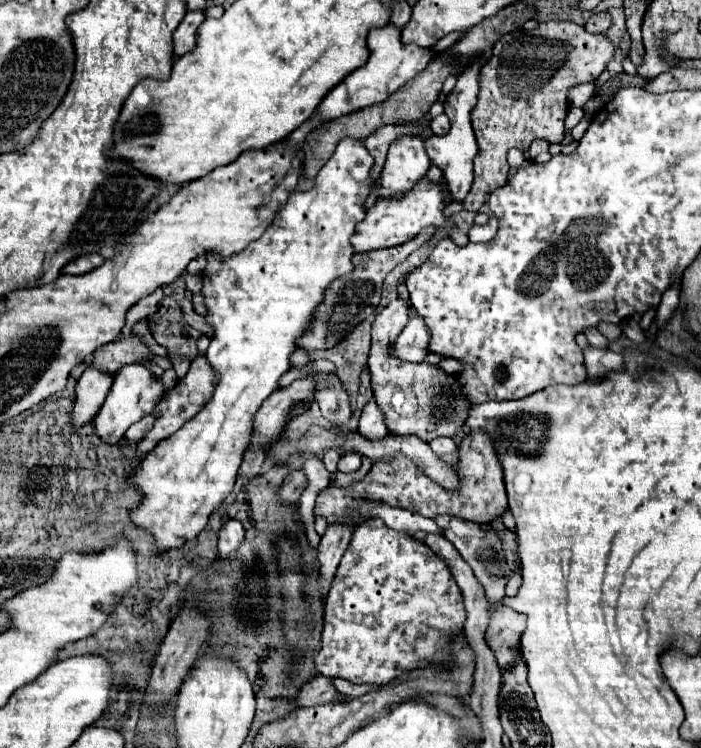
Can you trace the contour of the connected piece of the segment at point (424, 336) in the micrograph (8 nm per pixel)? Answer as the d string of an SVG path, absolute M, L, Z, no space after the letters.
M413 316L405 330L393 340L393 356L401 358L403 362L421 362L427 352L429 330L419 316Z

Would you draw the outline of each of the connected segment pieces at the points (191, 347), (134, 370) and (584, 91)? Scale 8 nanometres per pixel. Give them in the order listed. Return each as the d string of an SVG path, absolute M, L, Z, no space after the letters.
M173 298L165 300L167 304L157 310L157 314L149 316L149 330L155 342L177 356L187 356L189 360L199 356L197 340L199 332L193 330L187 322L183 322L181 304Z
M143 364L123 366L113 380L113 386L107 394L107 400L105 400L103 408L99 410L99 414L93 420L97 436L103 442L121 442L127 428L135 422L139 422L145 414L151 414L153 408L157 406L157 402L161 400L161 396L163 396L161 380L147 366L143 366Z
M581 84L569 90L569 106L583 106L595 94L595 84Z

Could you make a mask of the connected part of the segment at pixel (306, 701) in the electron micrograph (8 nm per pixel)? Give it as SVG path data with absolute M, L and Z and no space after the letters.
M317 676L315 680L303 684L299 694L295 696L295 706L297 708L309 708L309 706L319 706L321 702L331 702L337 696L337 690L331 684L331 678L327 676Z

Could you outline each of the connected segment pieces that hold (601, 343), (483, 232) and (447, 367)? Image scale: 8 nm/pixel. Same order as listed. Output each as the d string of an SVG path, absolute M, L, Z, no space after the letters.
M587 328L585 336L591 346L595 346L595 348L607 348L607 340L605 340L605 337L597 328Z
M491 216L487 224L483 224L483 226L477 226L477 224L475 224L475 226L469 230L469 240L471 240L471 242L489 242L495 234L497 234L497 218Z
M445 358L436 365L438 368L442 369L446 374L453 375L460 372L463 367L463 364L459 360L453 358Z

